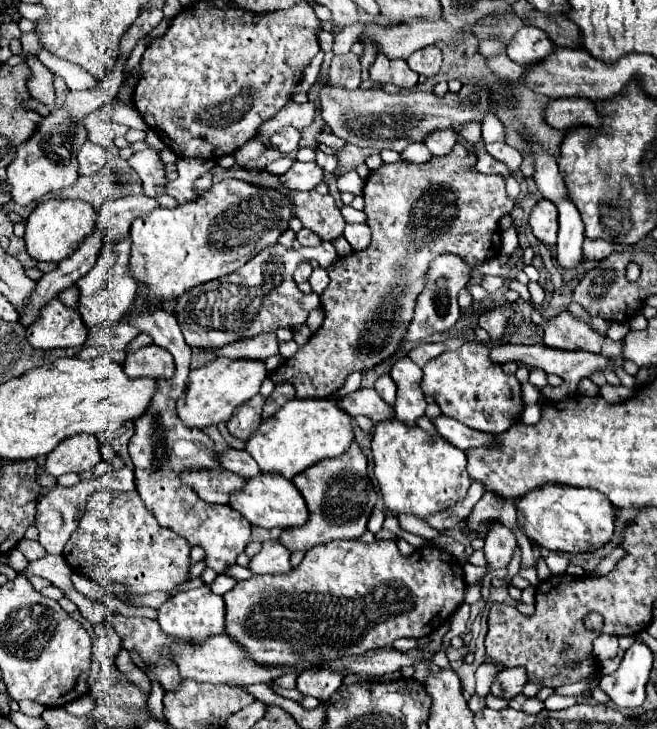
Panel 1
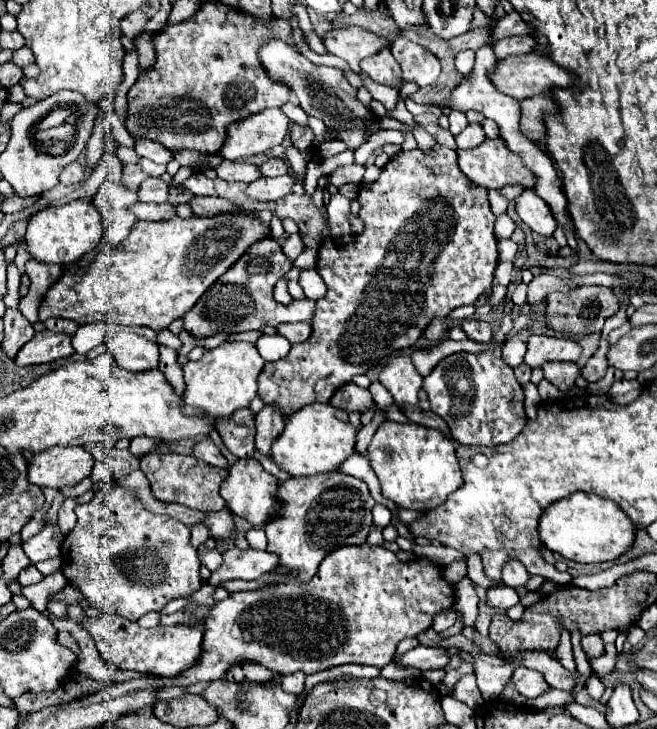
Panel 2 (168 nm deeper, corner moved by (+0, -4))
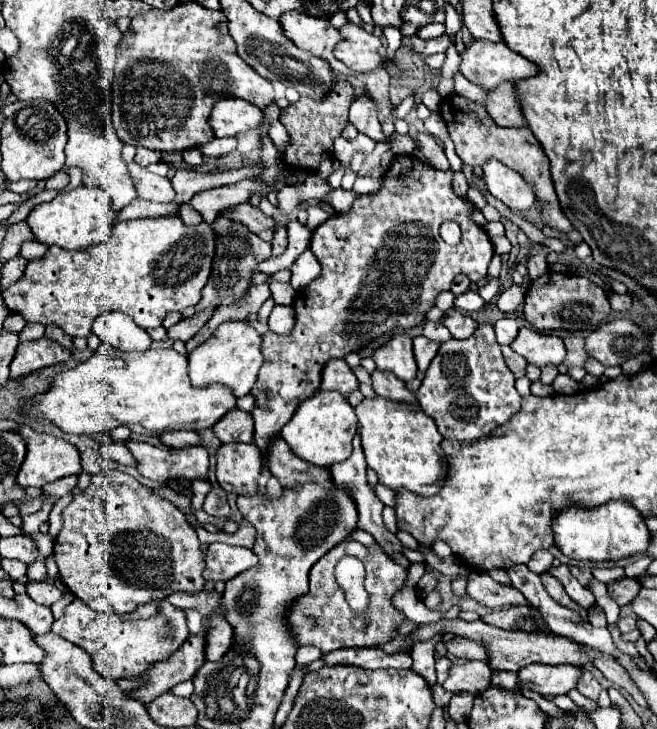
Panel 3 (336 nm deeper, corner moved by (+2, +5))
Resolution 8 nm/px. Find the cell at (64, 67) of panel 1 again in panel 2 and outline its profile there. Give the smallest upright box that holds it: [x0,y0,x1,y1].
[11,47,35,67]

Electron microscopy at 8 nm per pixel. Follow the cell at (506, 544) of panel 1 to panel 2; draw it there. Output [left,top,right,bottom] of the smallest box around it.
[501,559,531,589]

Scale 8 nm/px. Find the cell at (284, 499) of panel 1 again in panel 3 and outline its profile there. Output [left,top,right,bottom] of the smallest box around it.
[217,444,263,496]

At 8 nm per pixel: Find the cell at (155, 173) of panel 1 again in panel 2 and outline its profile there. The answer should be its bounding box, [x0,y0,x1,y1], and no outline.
[137,177,169,203]

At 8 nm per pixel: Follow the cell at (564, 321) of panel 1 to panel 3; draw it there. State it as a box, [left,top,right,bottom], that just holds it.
[511,328,567,368]

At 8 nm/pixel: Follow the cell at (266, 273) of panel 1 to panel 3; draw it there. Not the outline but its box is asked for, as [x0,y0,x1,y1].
[195,216,271,312]

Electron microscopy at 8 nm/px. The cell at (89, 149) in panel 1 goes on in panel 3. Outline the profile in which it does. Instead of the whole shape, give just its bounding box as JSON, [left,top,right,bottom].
[45,170,69,190]

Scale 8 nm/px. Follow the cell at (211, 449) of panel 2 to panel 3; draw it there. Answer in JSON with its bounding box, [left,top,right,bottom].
[159,432,203,448]

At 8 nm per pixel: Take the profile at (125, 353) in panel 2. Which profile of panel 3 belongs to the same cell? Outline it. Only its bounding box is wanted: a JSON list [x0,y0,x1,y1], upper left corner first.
[93,312,153,352]

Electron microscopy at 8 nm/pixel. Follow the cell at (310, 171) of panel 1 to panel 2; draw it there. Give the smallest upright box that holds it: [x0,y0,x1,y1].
[245,175,295,201]

